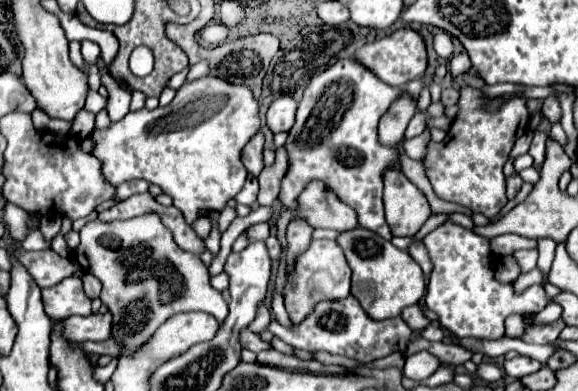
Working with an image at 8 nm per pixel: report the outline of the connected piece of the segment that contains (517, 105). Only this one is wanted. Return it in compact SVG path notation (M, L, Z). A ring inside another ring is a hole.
M461 88L457 100L459 112L445 136L445 142L429 142L421 162L437 196L473 212L481 212L487 218L495 218L507 204L503 166L515 140L527 130L529 112L525 98L509 98L495 112L485 110L489 102L491 98L485 98L481 90Z

